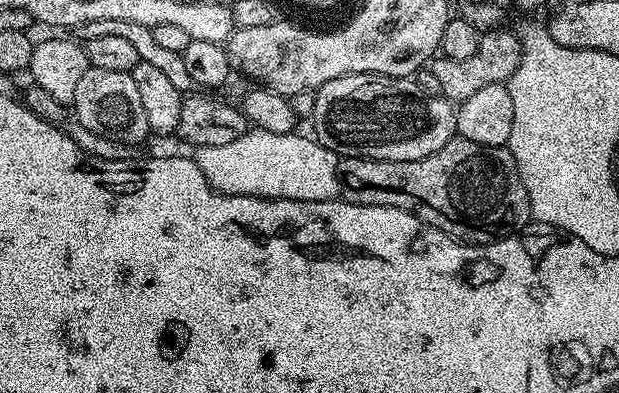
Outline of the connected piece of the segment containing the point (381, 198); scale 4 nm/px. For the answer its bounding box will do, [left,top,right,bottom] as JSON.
[338,135,531,245]

